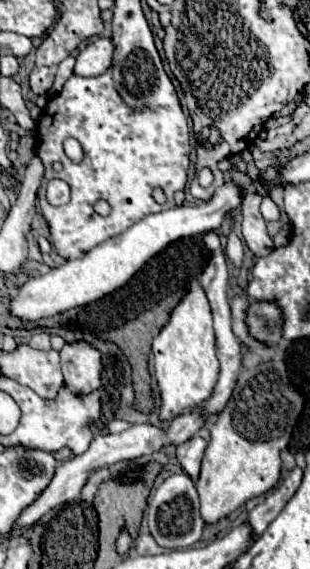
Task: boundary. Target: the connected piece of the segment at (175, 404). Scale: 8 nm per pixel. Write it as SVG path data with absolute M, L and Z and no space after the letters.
M193 279L189 283L183 299L171 311L171 317L169 317L167 325L153 339L153 357L155 357L155 377L157 377L159 391L161 391L161 401L163 401L159 417L163 421L173 419L175 415L179 415L181 411L185 411L185 409L189 409L193 405L199 405L215 389L215 383L219 379L219 359L217 359L217 353L215 353L213 311L211 311L211 305L207 303L207 295L205 295L205 291L203 291L203 287L201 287L201 283L197 279Z

